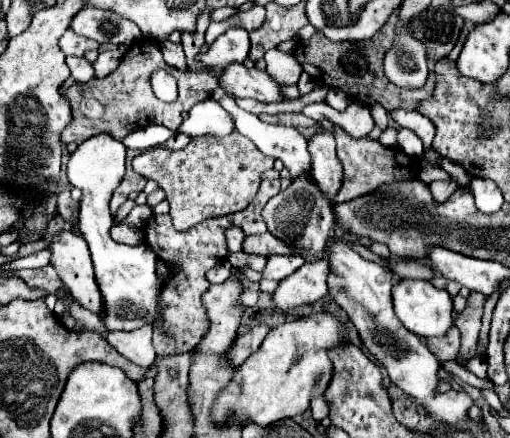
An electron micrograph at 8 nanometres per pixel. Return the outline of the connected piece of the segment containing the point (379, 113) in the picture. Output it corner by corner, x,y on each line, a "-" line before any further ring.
371,103
371,105
369,105
369,111
371,111
375,123
377,123
381,129
385,129
385,127
387,127
387,117
389,117
389,113
385,111
385,107
383,107
381,103

